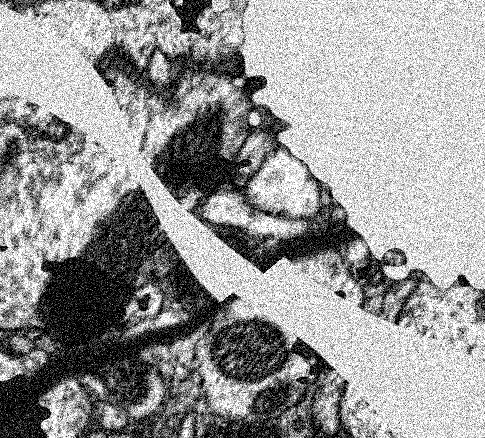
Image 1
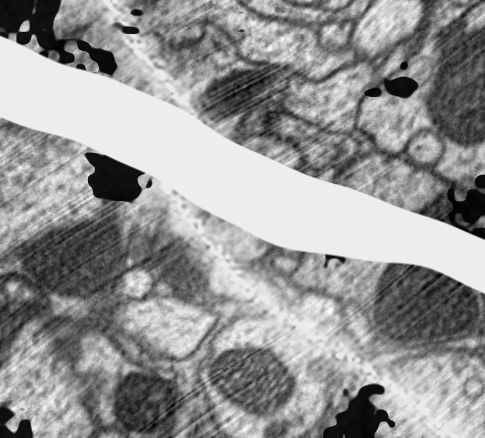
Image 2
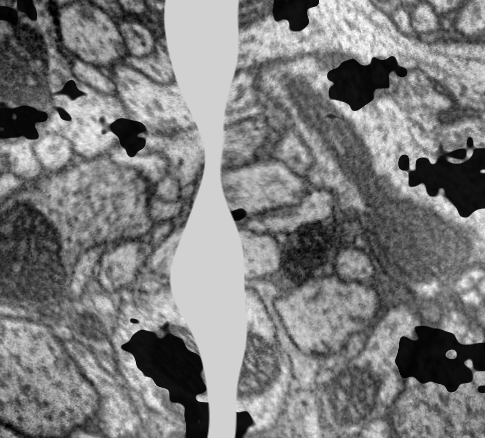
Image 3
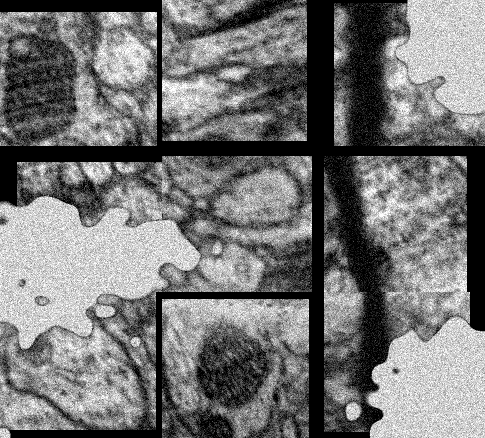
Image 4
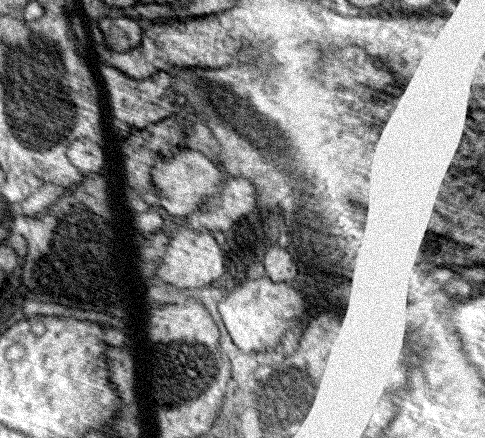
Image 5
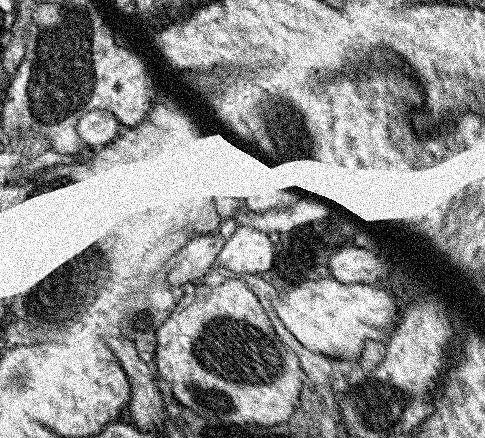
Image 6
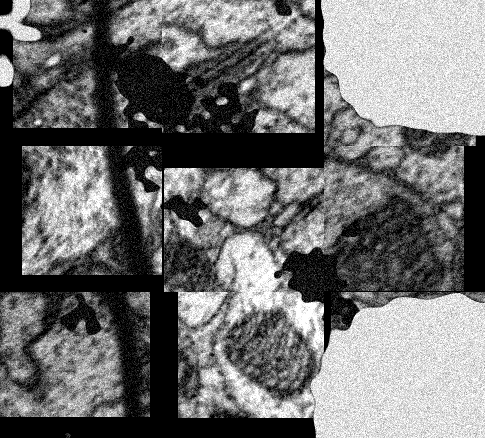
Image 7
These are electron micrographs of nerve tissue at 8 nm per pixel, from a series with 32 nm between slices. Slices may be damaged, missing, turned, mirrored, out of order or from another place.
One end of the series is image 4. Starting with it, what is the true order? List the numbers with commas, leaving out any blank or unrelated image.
4, 1, 6, 3, 5, 2, 7

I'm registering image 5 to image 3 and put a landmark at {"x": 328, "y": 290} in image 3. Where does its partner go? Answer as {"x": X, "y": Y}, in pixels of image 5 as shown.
{"x": 263, "y": 292}

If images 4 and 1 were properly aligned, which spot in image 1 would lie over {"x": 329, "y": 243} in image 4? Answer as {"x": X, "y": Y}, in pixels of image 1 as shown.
{"x": 161, "y": 255}

